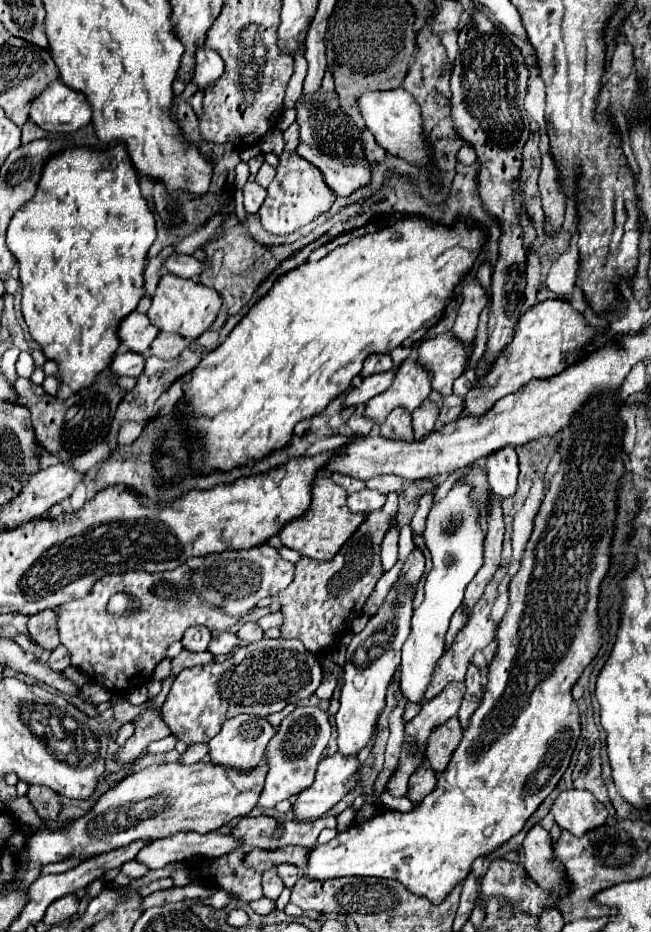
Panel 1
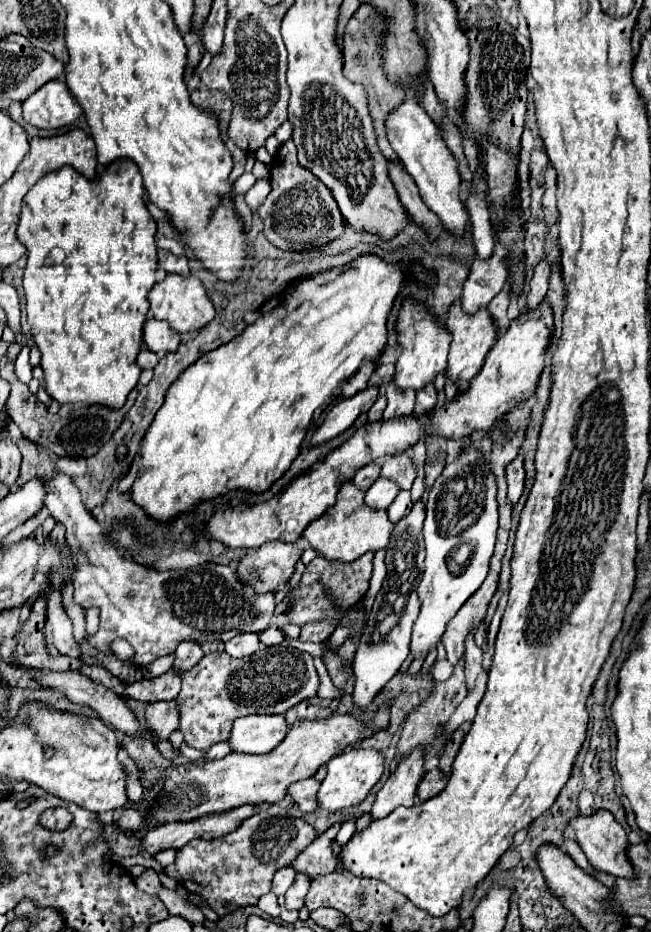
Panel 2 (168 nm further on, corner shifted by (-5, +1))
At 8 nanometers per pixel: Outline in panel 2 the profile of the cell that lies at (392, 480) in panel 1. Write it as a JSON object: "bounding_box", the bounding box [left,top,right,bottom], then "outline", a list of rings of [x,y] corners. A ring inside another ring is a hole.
{"bounding_box":[383,454,417,490],"outline":[[[399,454],[399,456],[391,456],[385,466],[383,466],[383,476],[389,476],[393,480],[397,480],[397,484],[403,490],[411,490],[413,480],[417,476],[417,470],[413,466],[413,460],[407,454]]]}

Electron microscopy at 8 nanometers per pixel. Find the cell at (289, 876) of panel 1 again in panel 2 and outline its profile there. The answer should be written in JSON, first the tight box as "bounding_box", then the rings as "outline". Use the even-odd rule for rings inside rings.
{"bounding_box":[285,874,309,910],"outline":[[[297,874],[293,886],[285,894],[285,906],[289,910],[301,910],[305,906],[303,902],[305,902],[307,890],[309,890],[309,878],[305,874]]]}

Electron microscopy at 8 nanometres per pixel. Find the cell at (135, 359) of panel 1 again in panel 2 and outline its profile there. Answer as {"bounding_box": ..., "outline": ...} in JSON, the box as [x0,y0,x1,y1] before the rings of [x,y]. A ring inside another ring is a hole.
{"bounding_box":[137,348,159,370],"outline":[[[143,348],[141,354],[139,354],[139,358],[137,358],[137,364],[139,364],[143,370],[151,370],[151,368],[155,368],[157,362],[159,362],[157,354],[151,352],[151,350],[147,350],[147,348]]]}

